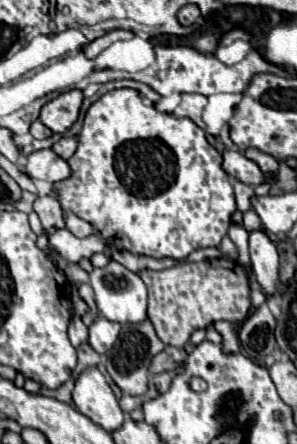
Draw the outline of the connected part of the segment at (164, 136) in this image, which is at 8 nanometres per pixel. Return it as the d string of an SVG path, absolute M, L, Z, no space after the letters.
M113 89L109 93L105 93L101 99L97 99L87 115L85 115L85 123L79 135L79 147L75 151L75 155L67 161L71 167L71 177L67 181L59 181L55 183L55 191L59 193L59 203L65 211L73 211L77 217L81 217L83 221L91 223L93 229L113 247L117 249L125 249L133 255L145 255L145 257L155 257L155 259L187 259L191 251L195 249L203 249L203 247L219 247L221 239L227 235L229 229L229 221L231 215L235 213L237 205L235 205L235 195L233 195L233 187L231 187L231 179L229 175L223 171L221 163L223 157L209 145L205 131L201 127L197 127L191 119L179 119L175 115L169 113L161 113L157 111L153 105L145 105L143 97L139 95L139 91L135 89Z

